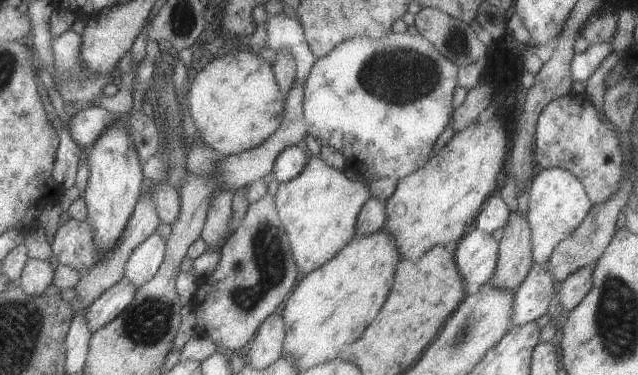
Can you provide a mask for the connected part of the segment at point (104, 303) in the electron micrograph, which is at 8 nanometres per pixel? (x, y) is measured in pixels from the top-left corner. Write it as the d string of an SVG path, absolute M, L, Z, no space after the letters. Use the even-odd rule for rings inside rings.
M122 278L120 282L114 284L112 288L109 288L102 296L94 300L85 314L90 330L96 332L96 330L114 320L114 317L118 316L118 313L121 313L130 304L136 290L137 288L132 282Z

